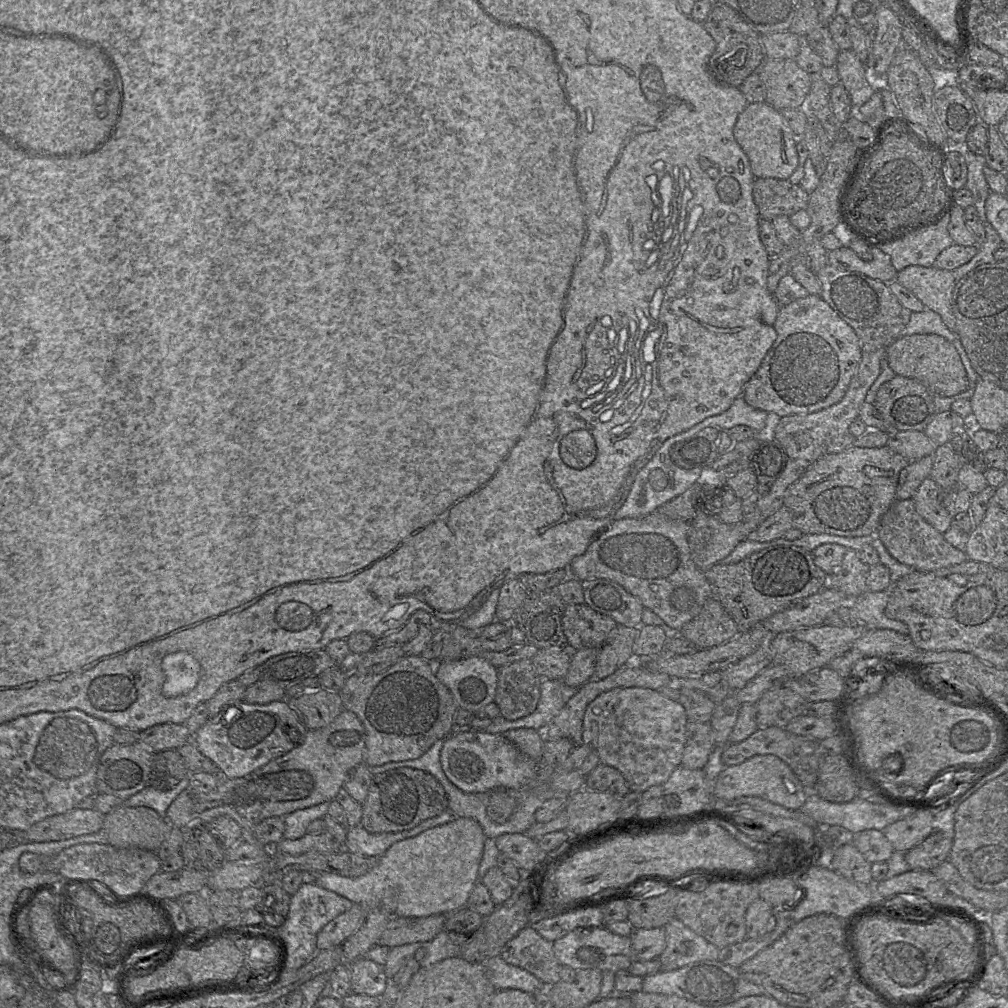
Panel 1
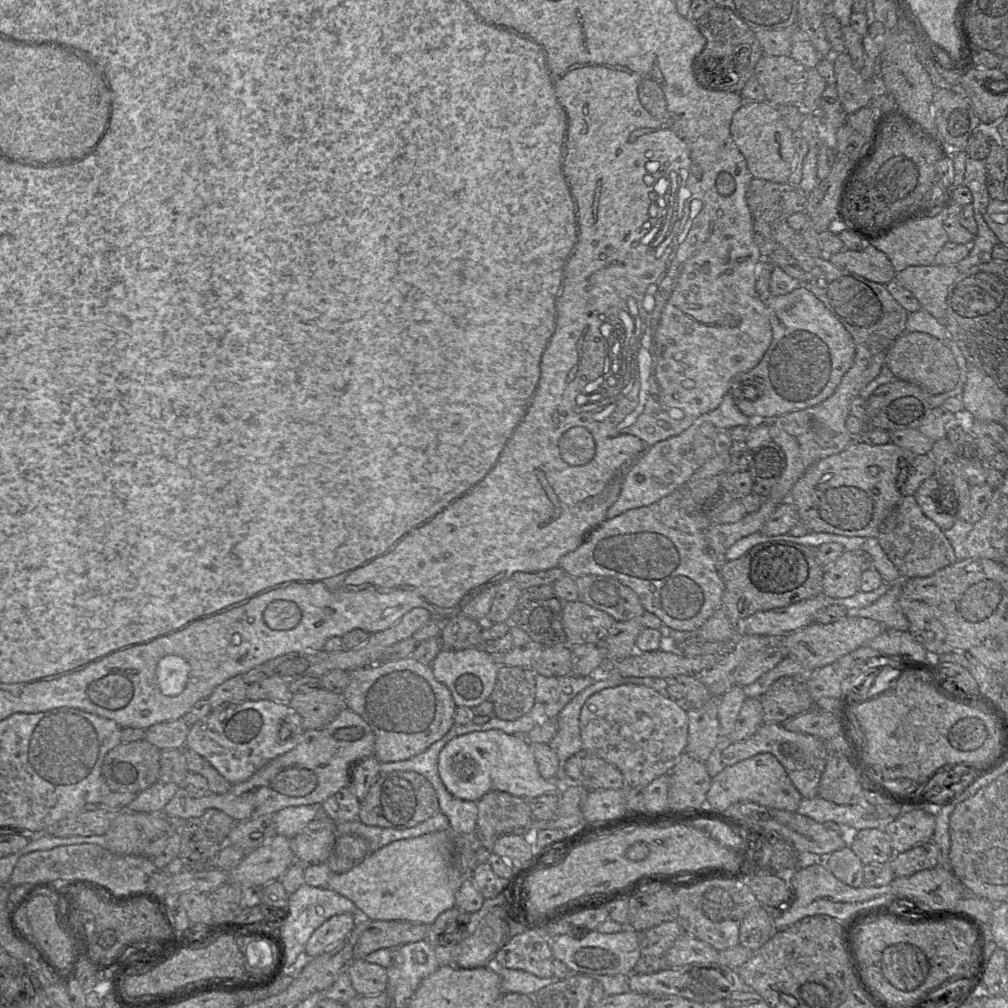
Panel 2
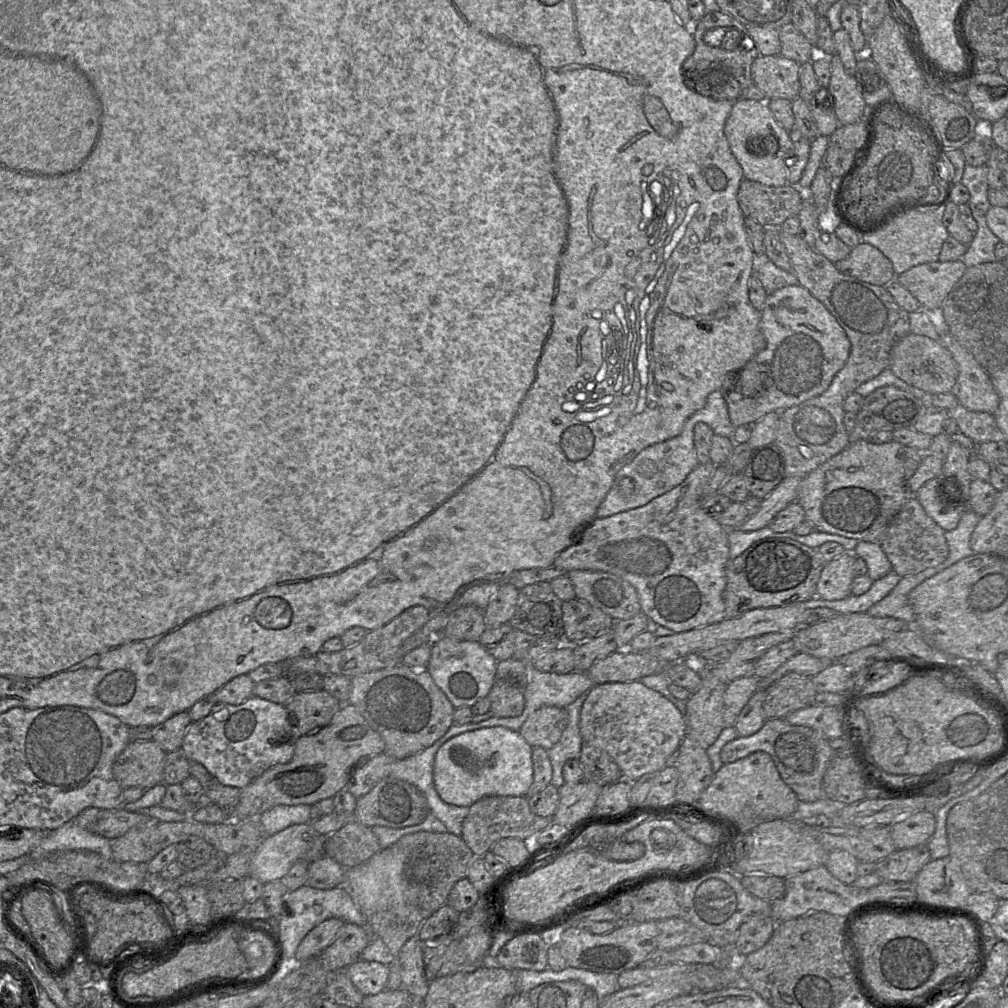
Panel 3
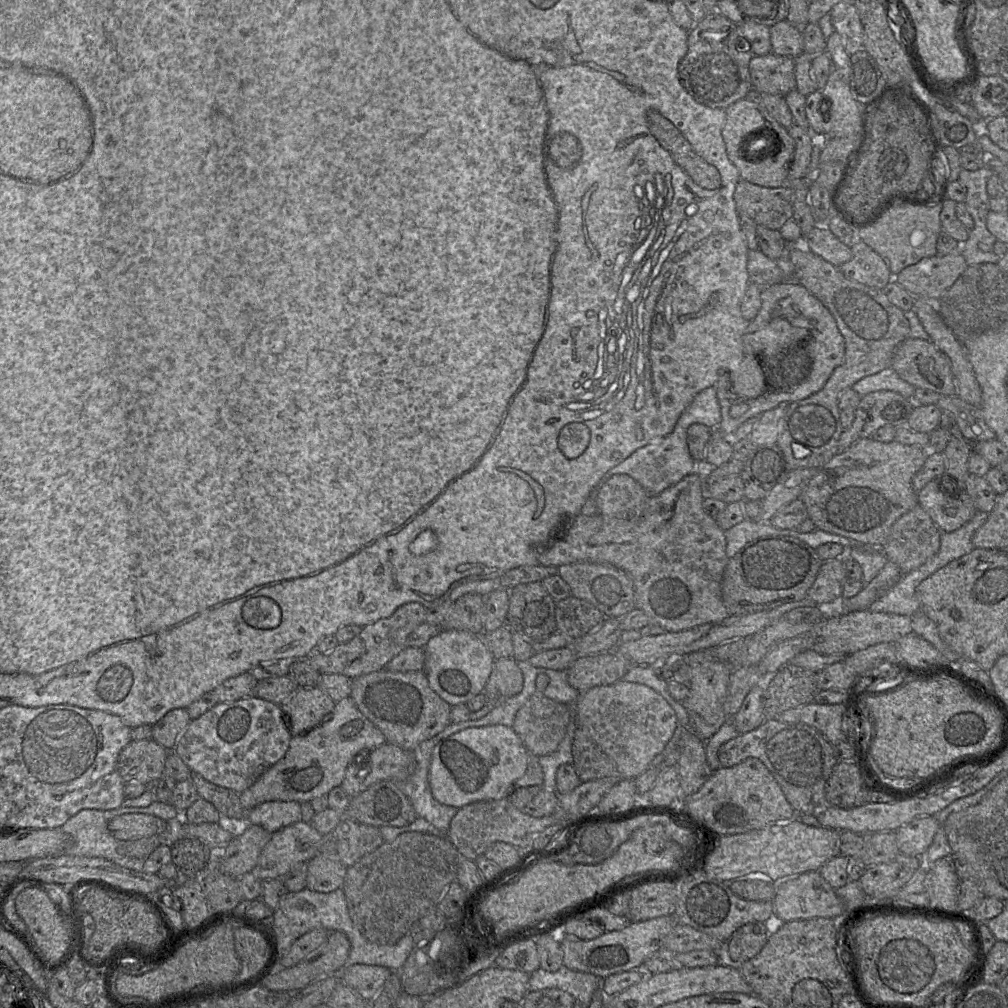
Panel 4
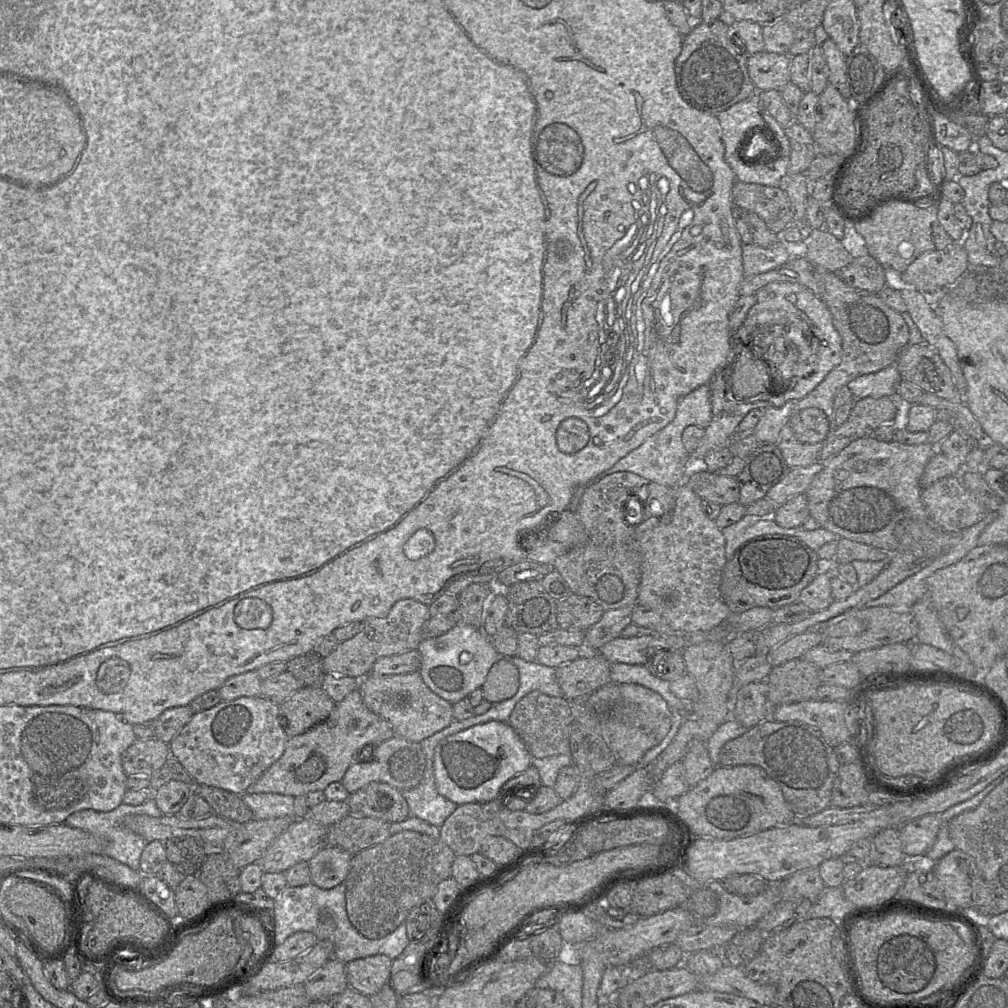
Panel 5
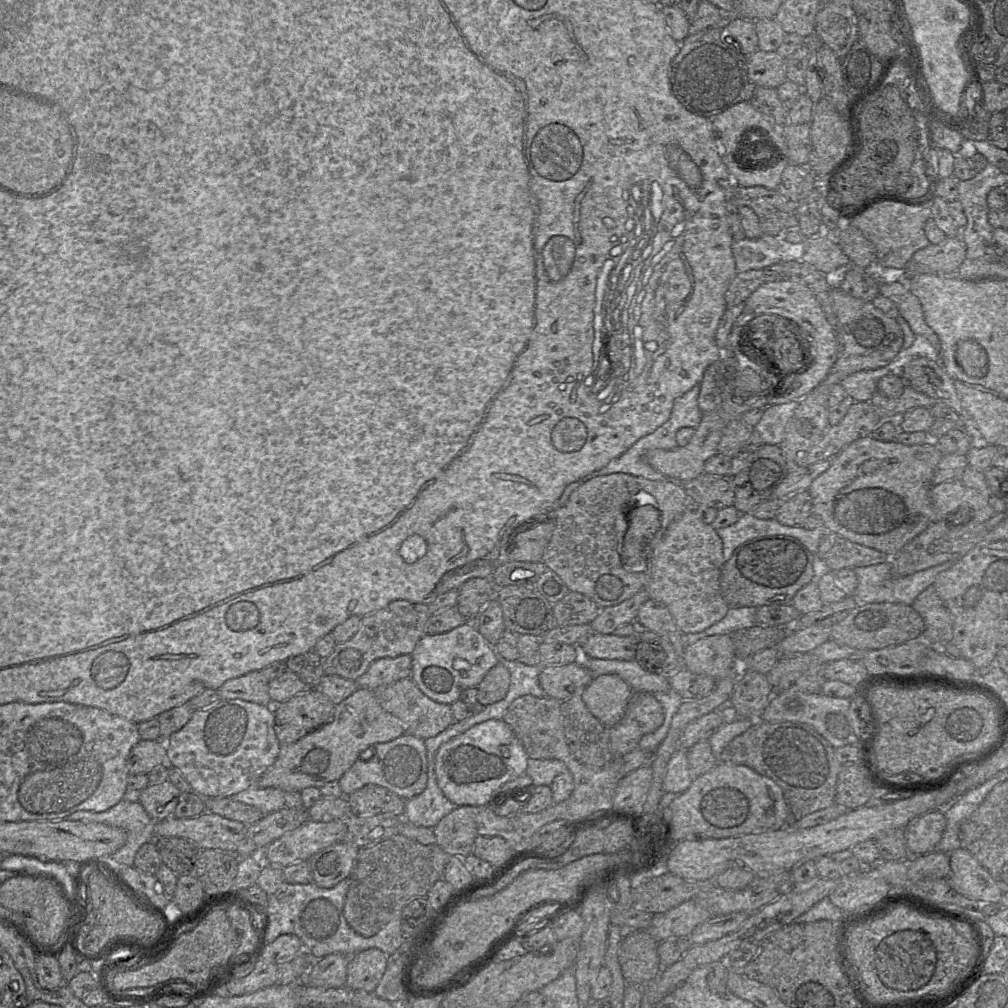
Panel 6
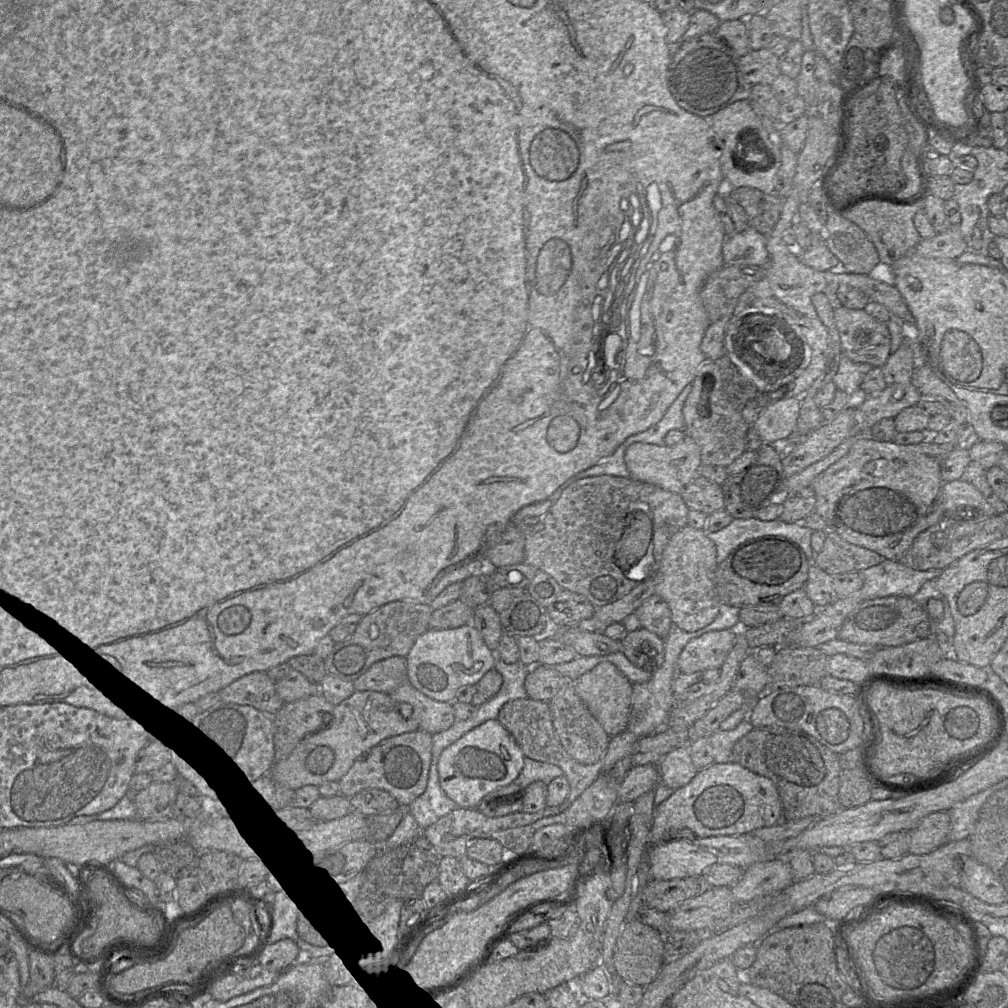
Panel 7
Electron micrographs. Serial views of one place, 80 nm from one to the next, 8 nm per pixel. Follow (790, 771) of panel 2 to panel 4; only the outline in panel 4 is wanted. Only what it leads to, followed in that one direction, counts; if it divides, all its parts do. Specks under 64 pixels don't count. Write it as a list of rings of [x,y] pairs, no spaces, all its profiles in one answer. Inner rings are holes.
[[[778,718],[766,719],[758,728],[738,735],[719,749],[721,767],[731,767],[751,757],[761,760],[773,774],[797,815],[818,814],[828,806],[825,795],[826,782],[838,760],[834,755],[833,745],[817,729],[803,723],[786,723]]]

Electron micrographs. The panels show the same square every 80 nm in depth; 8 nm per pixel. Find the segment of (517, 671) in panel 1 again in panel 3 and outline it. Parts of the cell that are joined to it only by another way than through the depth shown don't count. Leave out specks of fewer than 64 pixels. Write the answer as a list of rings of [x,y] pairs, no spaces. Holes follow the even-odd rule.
[[[496,680],[487,697],[493,717],[512,718],[520,716],[524,711],[524,689],[507,681]]]

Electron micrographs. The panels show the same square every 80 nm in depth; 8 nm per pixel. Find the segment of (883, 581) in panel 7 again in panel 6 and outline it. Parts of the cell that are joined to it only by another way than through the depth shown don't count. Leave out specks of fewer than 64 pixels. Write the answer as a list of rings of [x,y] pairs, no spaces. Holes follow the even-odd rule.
[[[890,561],[866,567],[854,568],[858,579],[858,585],[853,594],[857,606],[869,603],[902,603],[913,605],[915,599],[928,587],[932,586],[937,575],[949,569],[956,561],[947,561],[943,564],[916,572],[908,576],[896,576]]]

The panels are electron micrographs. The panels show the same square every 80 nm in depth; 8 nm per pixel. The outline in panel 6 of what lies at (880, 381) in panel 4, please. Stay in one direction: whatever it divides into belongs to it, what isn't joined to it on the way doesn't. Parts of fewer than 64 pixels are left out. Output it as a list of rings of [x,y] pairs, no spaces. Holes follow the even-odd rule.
[[[895,366],[859,371],[844,378],[840,384],[855,402],[871,401],[879,394],[877,390],[879,380],[894,370],[897,370]]]

